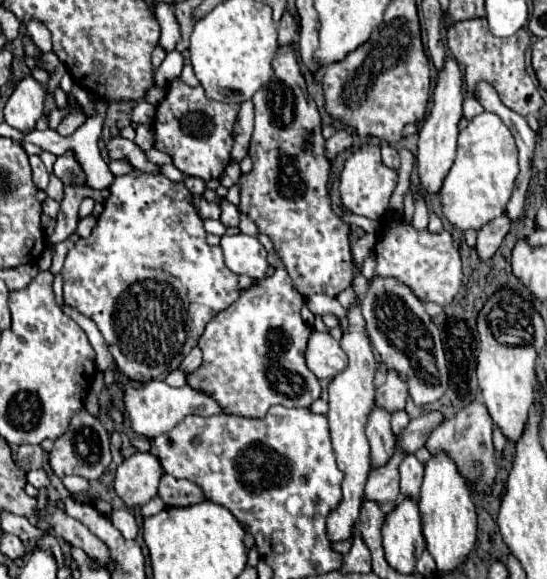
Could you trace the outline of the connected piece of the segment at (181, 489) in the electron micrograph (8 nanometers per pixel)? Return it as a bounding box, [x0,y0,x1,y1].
[159,475,205,507]

